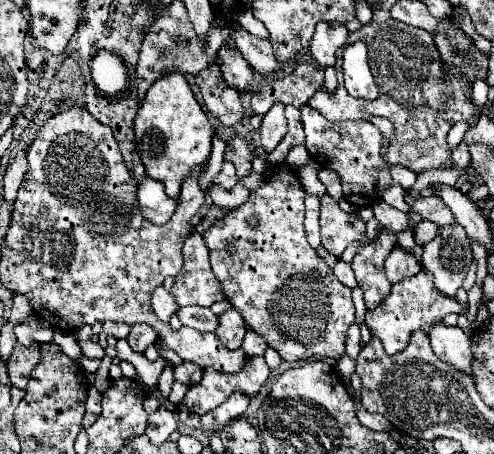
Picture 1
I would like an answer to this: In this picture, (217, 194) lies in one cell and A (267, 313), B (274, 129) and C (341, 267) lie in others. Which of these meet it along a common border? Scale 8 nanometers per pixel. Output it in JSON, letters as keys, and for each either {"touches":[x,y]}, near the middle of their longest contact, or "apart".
{"A":{"touches":[243,203]},"B":"apart","C":"apart"}

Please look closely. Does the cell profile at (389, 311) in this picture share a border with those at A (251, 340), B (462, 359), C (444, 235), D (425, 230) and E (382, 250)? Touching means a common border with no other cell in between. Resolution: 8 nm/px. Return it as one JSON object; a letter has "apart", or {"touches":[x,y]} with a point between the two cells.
{"A":"apart","B":{"touches":[433,324]},"C":{"touches":[435,286]},"D":"apart","E":{"touches":[381,300]}}

